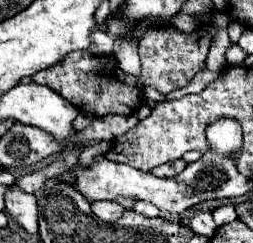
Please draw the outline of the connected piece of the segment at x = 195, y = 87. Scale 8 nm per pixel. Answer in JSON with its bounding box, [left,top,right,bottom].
[167,69,221,99]

